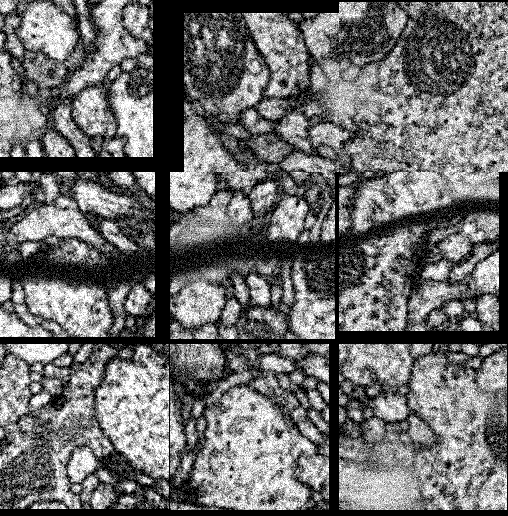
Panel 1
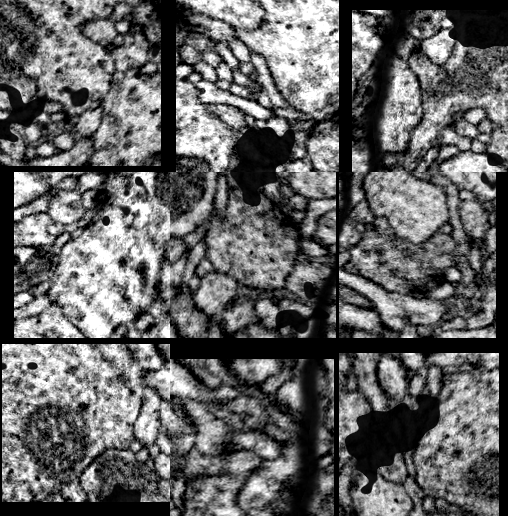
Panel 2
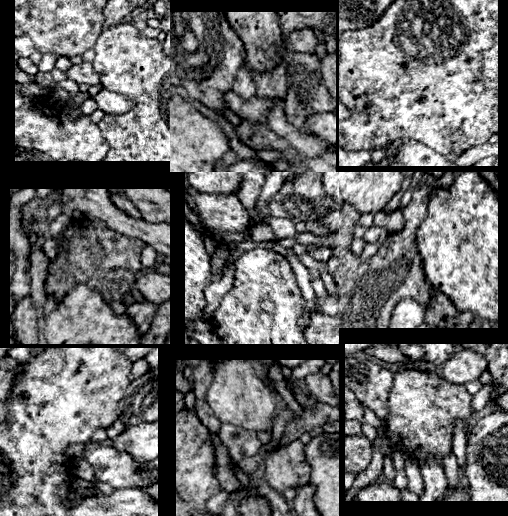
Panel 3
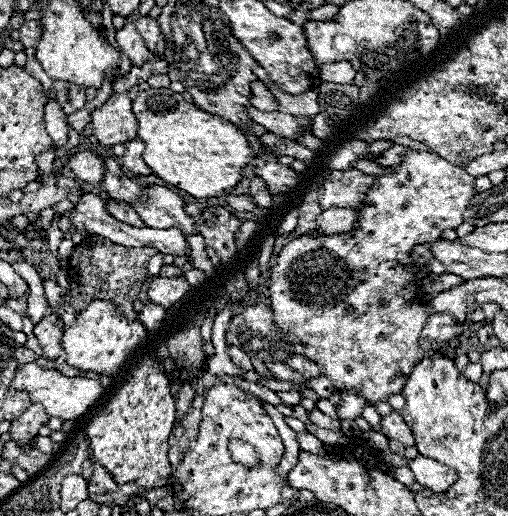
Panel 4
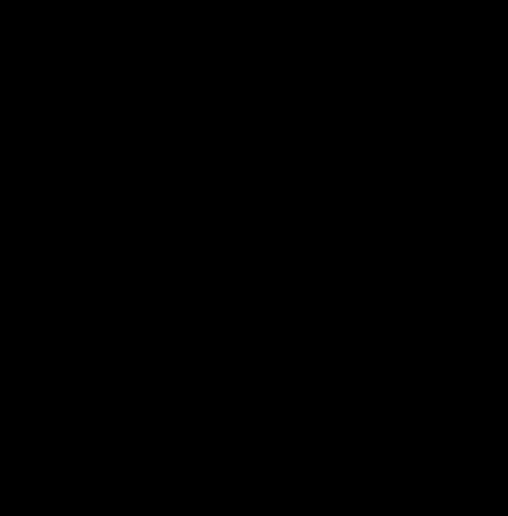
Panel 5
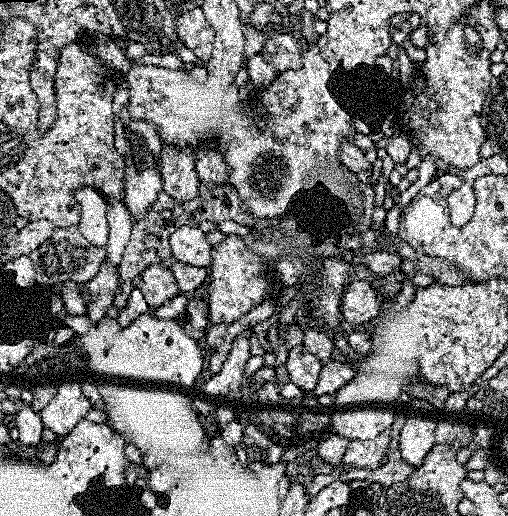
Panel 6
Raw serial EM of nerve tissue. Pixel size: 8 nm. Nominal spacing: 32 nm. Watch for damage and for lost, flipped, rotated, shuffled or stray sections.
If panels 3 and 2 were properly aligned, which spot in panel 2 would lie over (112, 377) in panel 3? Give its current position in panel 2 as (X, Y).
(62, 286)

